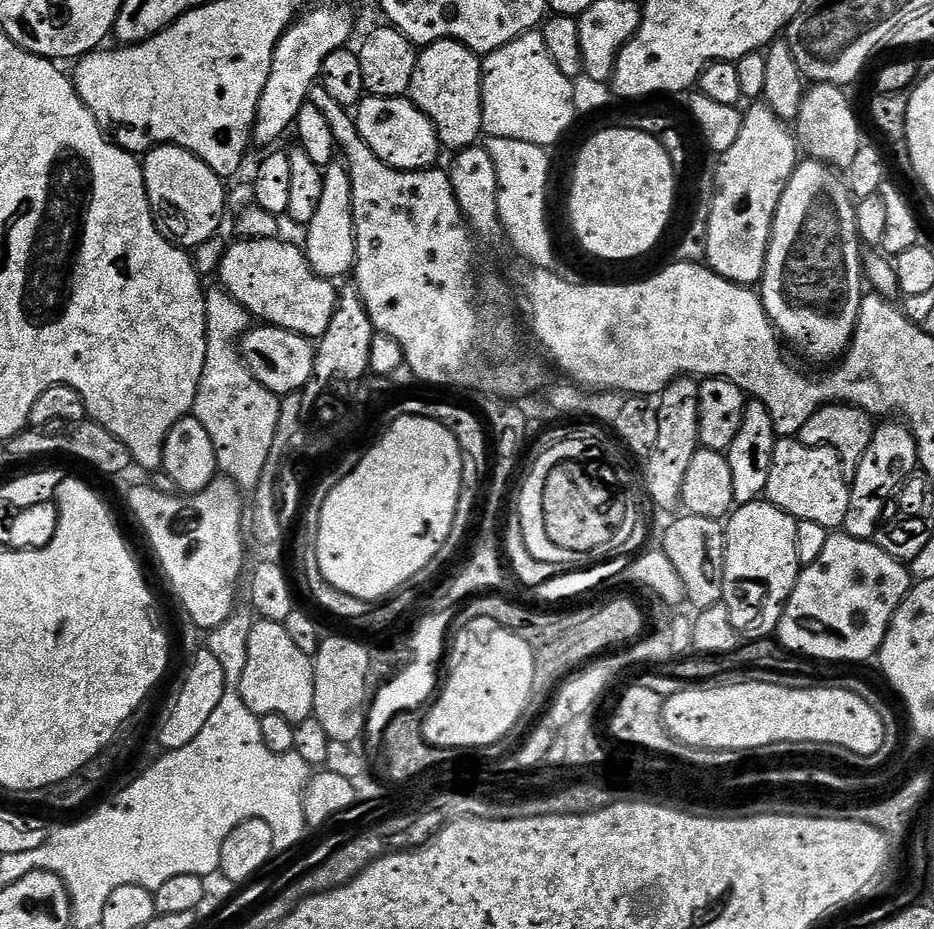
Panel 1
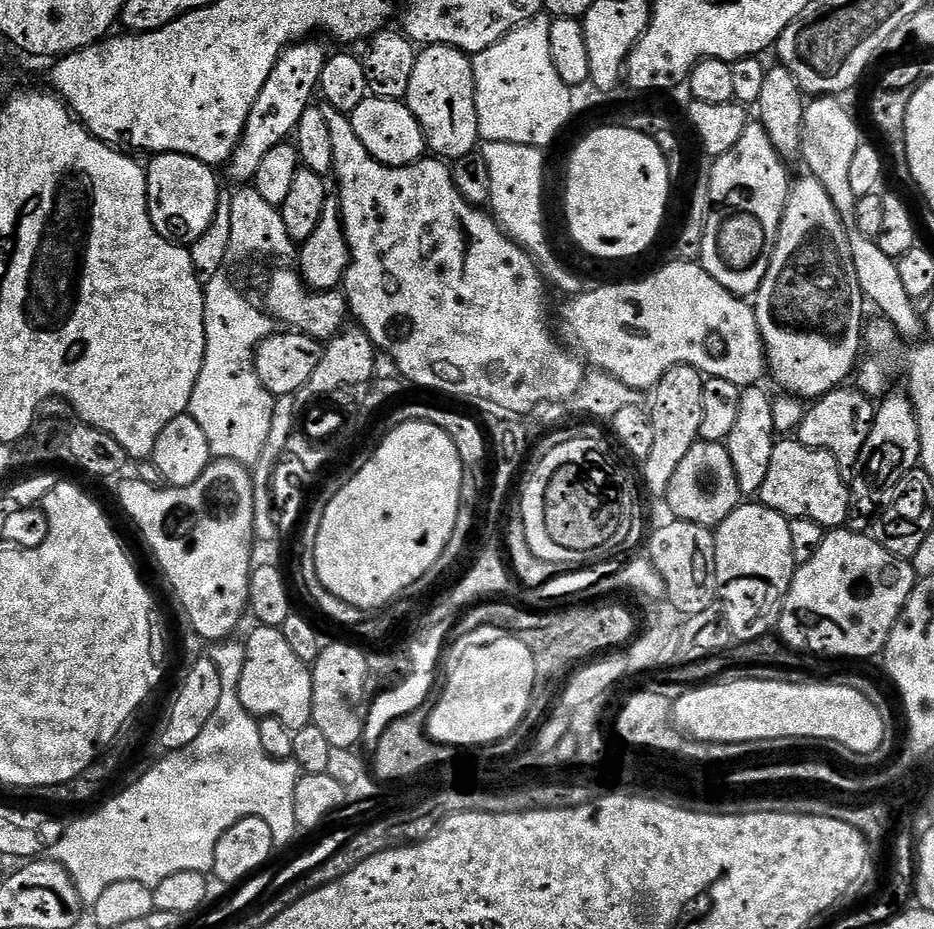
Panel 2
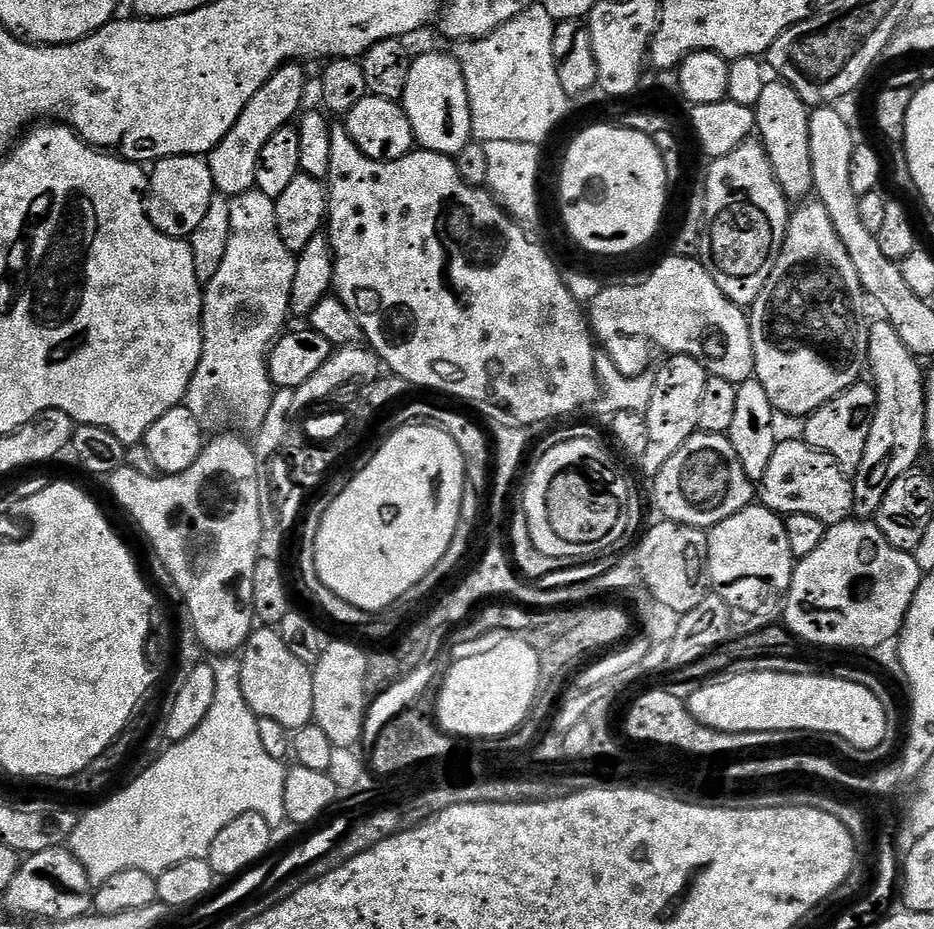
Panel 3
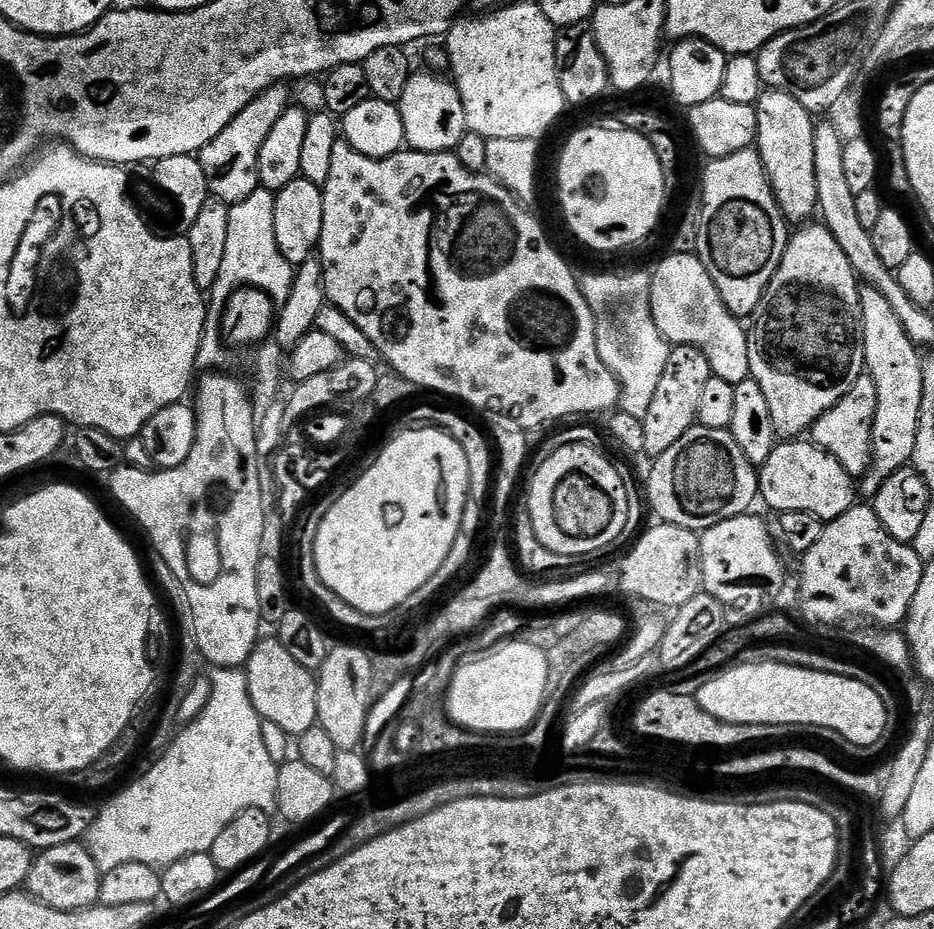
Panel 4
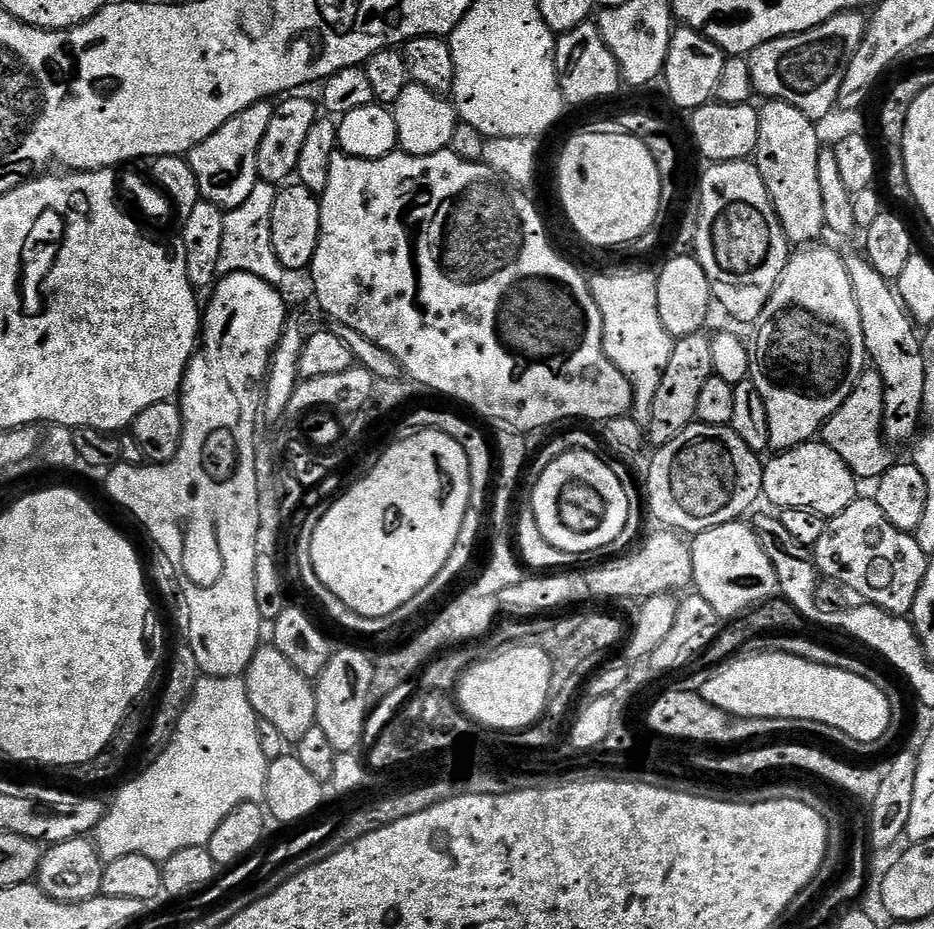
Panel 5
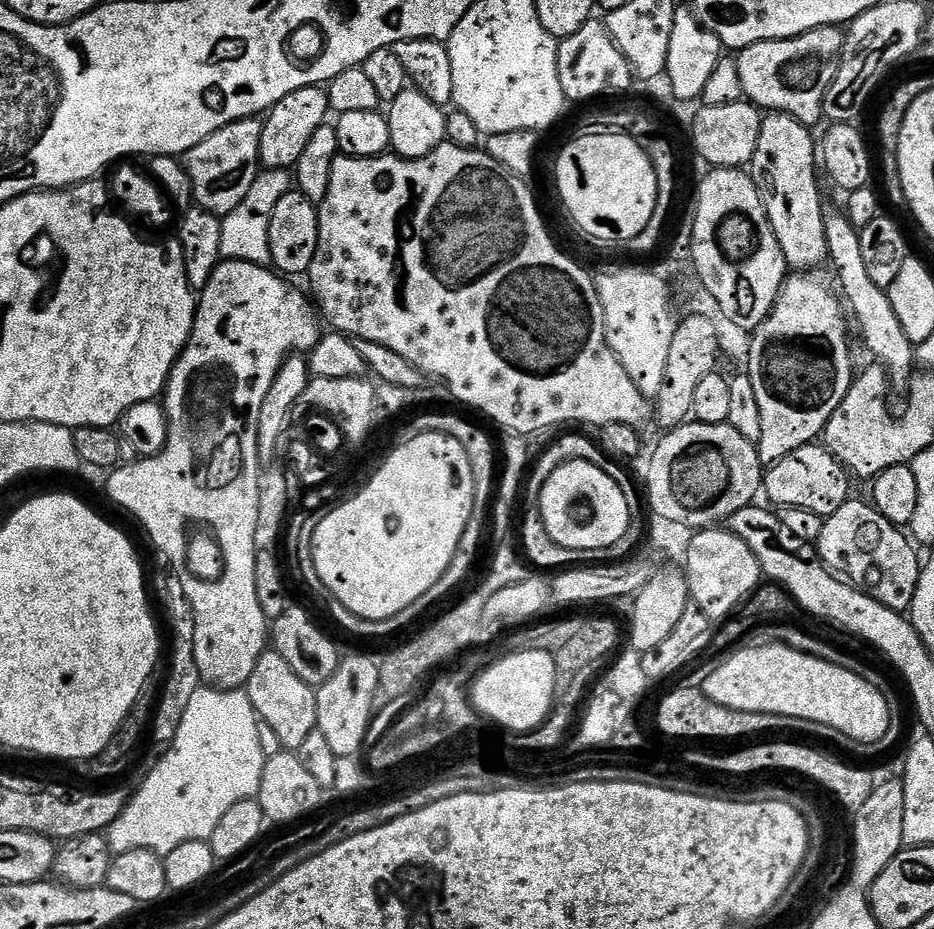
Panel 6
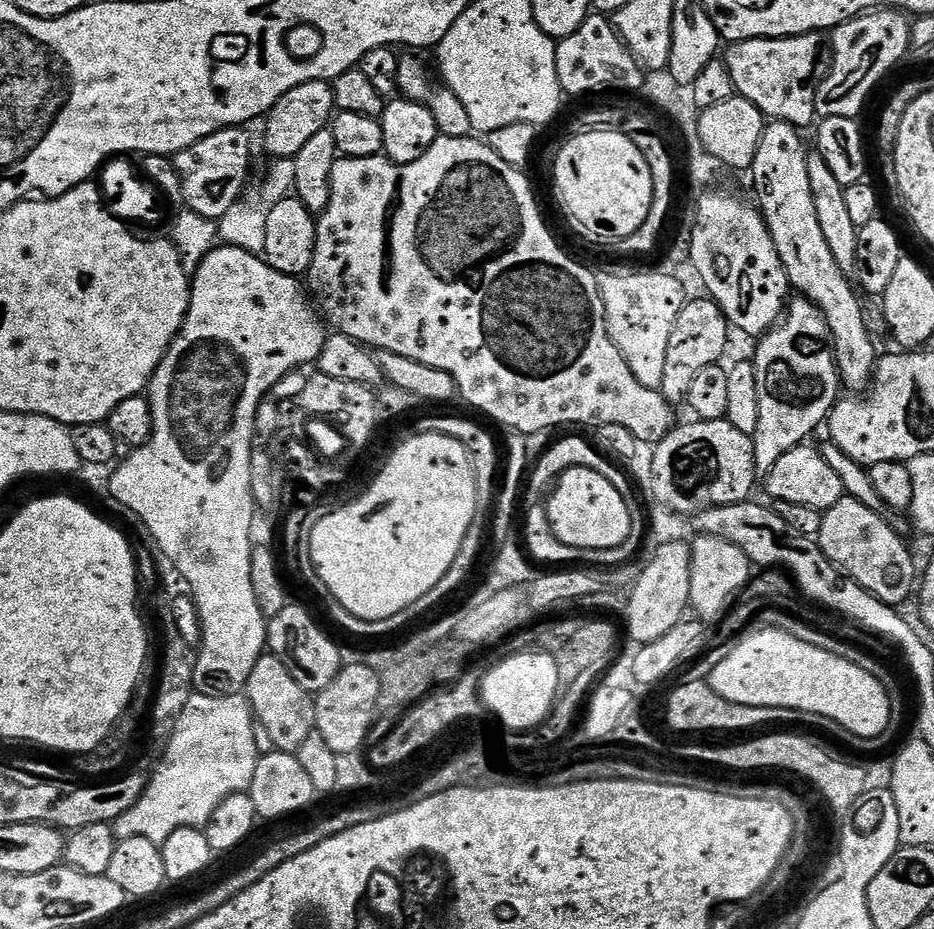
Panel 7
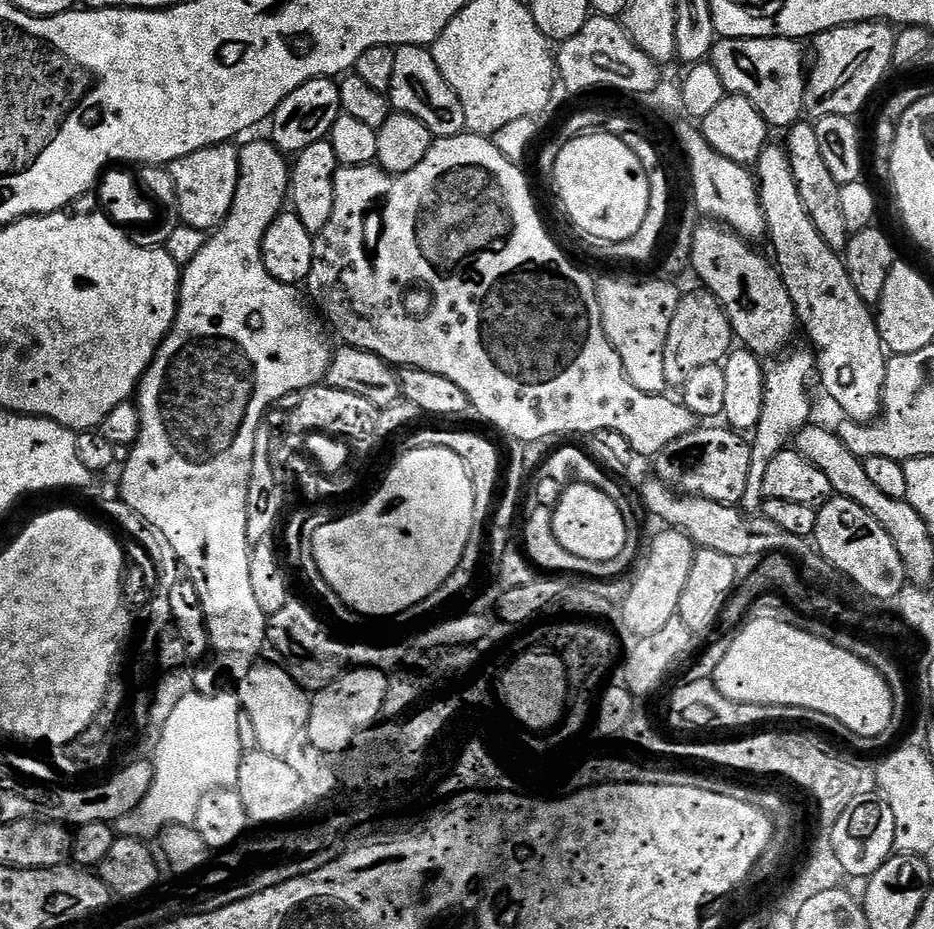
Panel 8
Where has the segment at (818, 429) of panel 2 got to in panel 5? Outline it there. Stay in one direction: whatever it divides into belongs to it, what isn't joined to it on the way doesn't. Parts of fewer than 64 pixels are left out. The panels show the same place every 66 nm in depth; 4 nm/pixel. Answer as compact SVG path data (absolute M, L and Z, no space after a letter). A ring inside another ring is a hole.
M866 370L858 378L850 398L830 414L822 429L822 443L830 446L842 457L842 462L850 466L857 481L875 482L886 470L892 467L894 457L888 453L889 445L882 433L884 431L884 383L874 370Z

